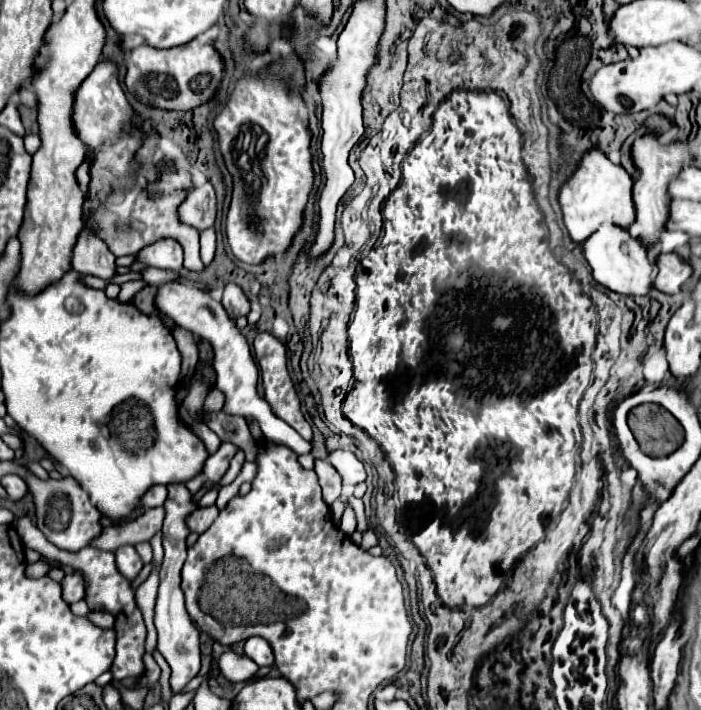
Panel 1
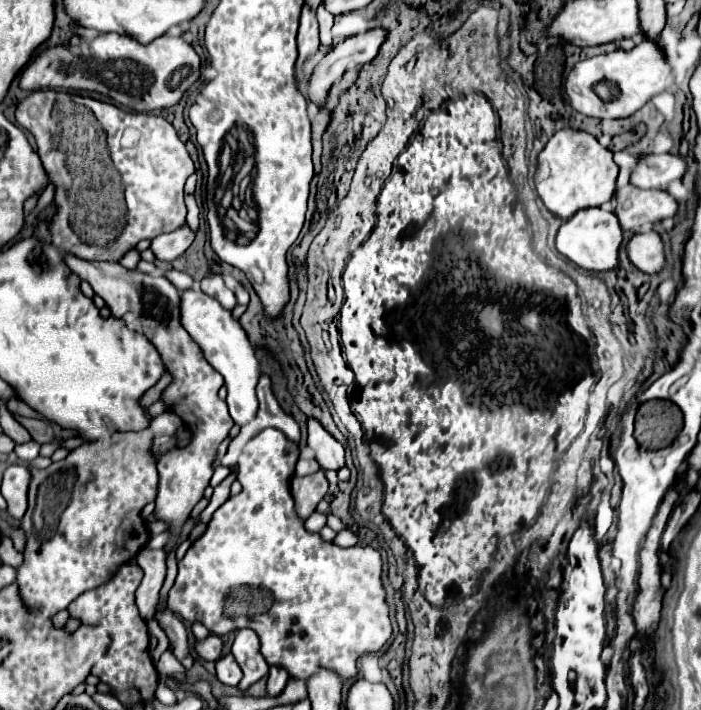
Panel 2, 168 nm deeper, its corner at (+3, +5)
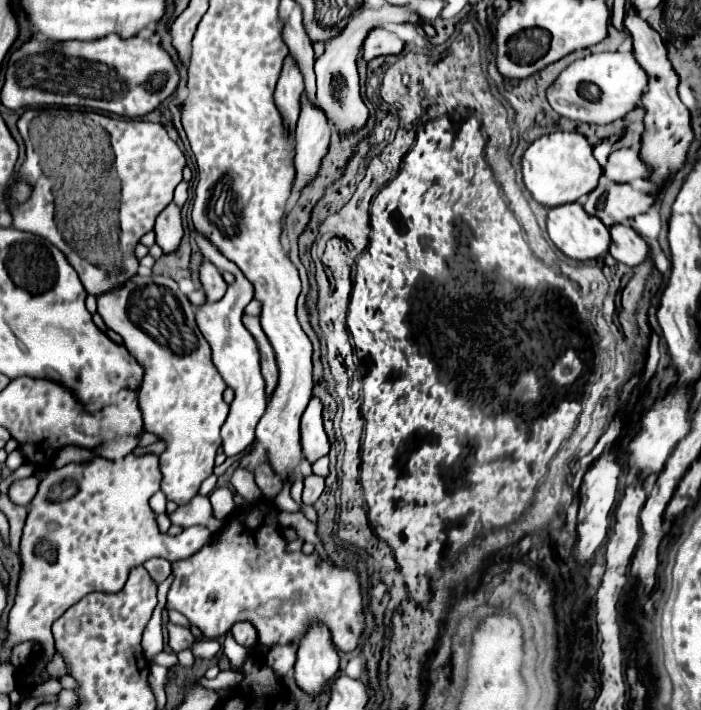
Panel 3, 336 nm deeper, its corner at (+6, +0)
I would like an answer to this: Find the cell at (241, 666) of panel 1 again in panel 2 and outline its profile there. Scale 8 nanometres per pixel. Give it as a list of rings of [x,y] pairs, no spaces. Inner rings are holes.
[[[207,635],[205,639],[193,639],[195,653],[205,661],[217,661],[221,655],[221,639],[217,635]]]

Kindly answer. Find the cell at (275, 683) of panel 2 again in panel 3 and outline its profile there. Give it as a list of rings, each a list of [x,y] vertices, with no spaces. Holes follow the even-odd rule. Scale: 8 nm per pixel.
[[[288,644],[288,646],[276,646],[272,648],[268,654],[266,654],[266,664],[268,668],[274,670],[274,674],[278,678],[284,678],[292,668],[294,668],[294,662],[296,662],[296,644]]]

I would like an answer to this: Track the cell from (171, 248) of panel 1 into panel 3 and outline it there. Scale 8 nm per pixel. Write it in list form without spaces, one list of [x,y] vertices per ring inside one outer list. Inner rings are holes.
[[[172,202],[156,220],[156,244],[162,248],[164,254],[172,254],[180,248],[184,226],[182,226],[182,214],[180,208]]]

